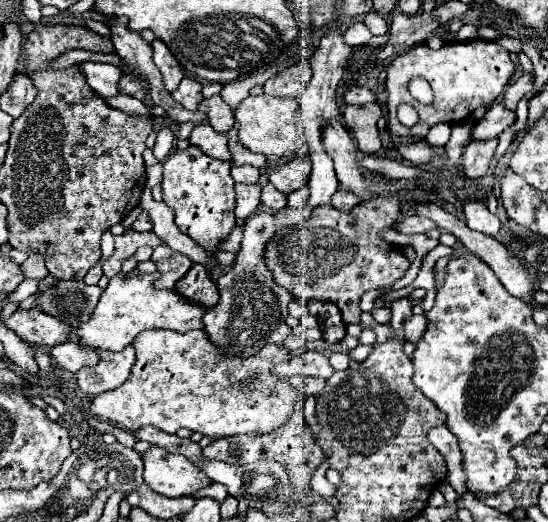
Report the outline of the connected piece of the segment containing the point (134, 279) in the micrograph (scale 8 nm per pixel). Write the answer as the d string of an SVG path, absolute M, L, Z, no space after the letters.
M149 246L140 247L135 254L122 264L120 274L112 276L106 290L100 296L100 302L90 318L90 322L80 324L78 332L72 332L72 340L80 340L80 346L84 348L102 348L118 352L132 344L136 336L144 330L176 330L176 332L188 332L194 328L202 328L202 316L208 308L204 308L198 302L192 302L172 290L158 290L154 288L154 282L160 278L158 272L154 274L142 274L142 276L127 276L134 270L138 263L150 260L153 249Z

